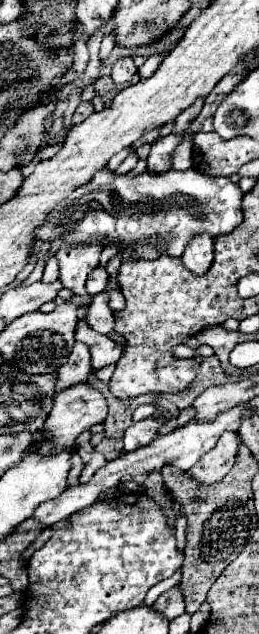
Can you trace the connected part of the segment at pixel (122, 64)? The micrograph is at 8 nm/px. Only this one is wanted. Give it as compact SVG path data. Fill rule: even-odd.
M121 57L121 59L117 59L115 63L113 63L113 73L111 73L111 77L113 77L113 81L115 83L129 83L131 81L131 77L133 77L133 73L137 71L137 67L135 67L135 63L133 63L133 59L131 57Z

